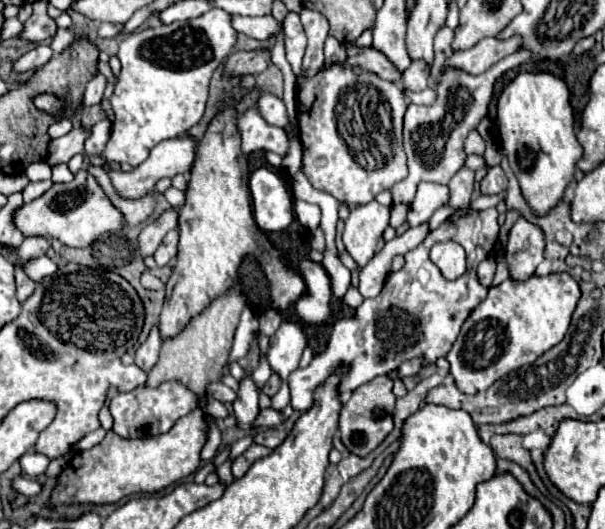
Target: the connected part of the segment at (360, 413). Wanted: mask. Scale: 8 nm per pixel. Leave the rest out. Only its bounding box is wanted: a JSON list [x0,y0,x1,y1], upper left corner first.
[339,375,395,457]

